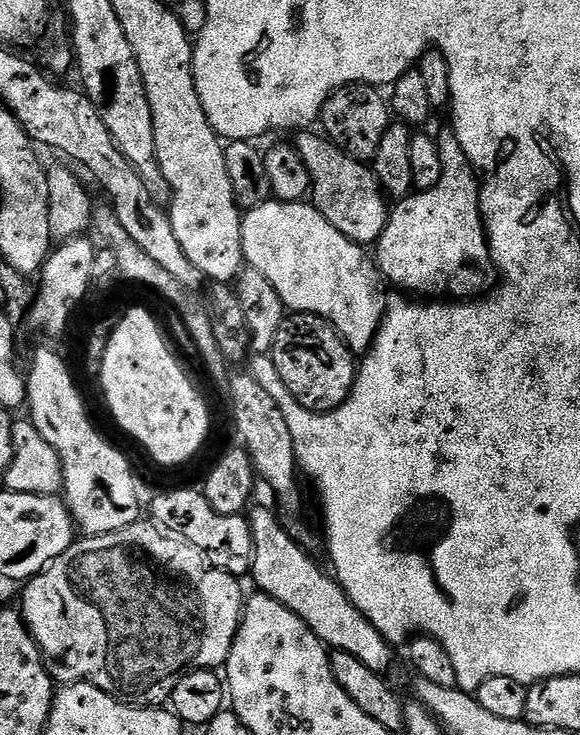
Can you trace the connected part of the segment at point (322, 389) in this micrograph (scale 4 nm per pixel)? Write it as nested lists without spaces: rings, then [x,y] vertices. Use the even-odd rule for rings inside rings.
[[[285,315],[282,330],[278,330],[278,338],[274,338],[274,346],[270,355],[272,365],[278,370],[278,378],[282,378],[282,382],[286,382],[286,390],[290,390],[290,394],[305,413],[323,414],[332,412],[338,406],[342,406],[352,392],[358,371],[357,357],[348,349],[348,343],[320,316]]]

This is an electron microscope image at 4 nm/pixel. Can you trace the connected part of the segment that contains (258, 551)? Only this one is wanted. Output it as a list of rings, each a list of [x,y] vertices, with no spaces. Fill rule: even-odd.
[[[253,507],[247,513],[246,519],[252,528],[254,538],[254,554],[252,555],[251,579],[256,579],[256,584],[263,595],[274,598],[286,606],[329,649],[354,654],[362,666],[370,666],[370,670],[381,674],[387,673],[387,668],[392,664],[393,645],[374,630],[374,626],[362,613],[350,602],[350,598],[344,592],[335,575],[323,572],[316,565],[317,561],[286,534],[286,530],[280,524],[280,517],[271,507]]]

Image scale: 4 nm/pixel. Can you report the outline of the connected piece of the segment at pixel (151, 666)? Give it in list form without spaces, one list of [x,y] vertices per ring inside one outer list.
[[[137,522],[110,534],[77,539],[54,563],[49,564],[43,572],[33,576],[23,585],[24,593],[20,596],[18,611],[24,617],[24,625],[36,639],[36,644],[44,655],[44,664],[57,685],[92,684],[95,688],[101,688],[103,692],[108,692],[116,699],[133,706],[164,706],[171,701],[172,688],[185,672],[220,670],[227,665],[246,603],[246,592],[240,589],[240,584],[241,581],[229,572],[213,568],[208,559],[194,546],[161,530],[151,522]]]

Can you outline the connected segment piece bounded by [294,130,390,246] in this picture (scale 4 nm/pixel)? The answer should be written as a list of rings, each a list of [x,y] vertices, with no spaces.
[[[304,130],[294,140],[296,153],[306,162],[306,170],[310,170],[312,179],[311,203],[323,214],[326,222],[334,226],[346,238],[361,246],[375,245],[384,227],[388,224],[390,204],[381,188],[376,173],[363,160],[355,160],[353,156],[343,152],[335,142],[323,135],[315,136],[315,131]]]

